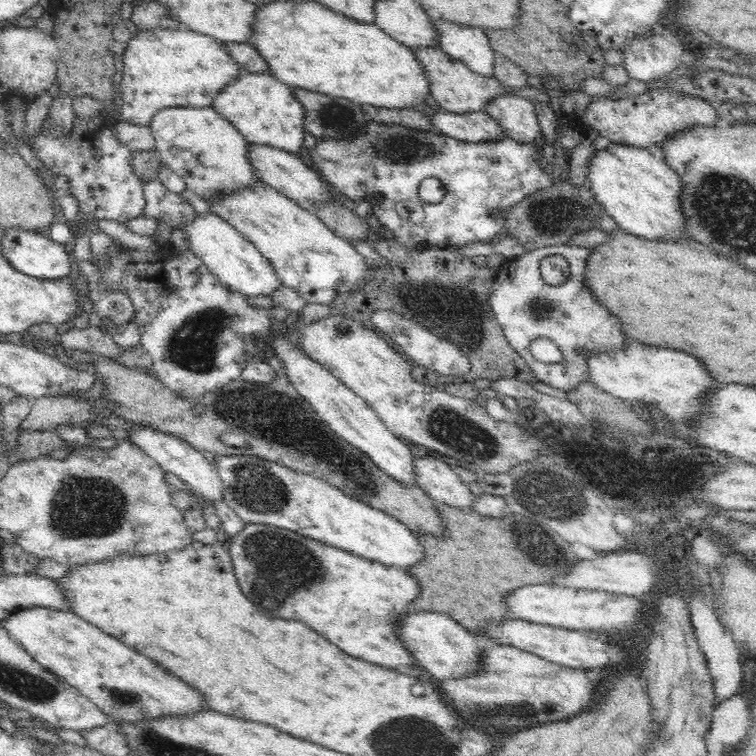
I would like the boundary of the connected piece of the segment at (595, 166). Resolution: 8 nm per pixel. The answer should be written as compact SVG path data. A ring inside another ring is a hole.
M612 143L606 150L598 150L588 167L587 182L591 185L594 200L627 233L648 240L694 241L685 232L685 216L682 214L680 177L660 159L656 152L625 144Z

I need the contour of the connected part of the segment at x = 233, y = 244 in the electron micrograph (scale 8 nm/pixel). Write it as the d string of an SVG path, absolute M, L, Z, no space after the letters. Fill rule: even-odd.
M210 211L204 214L198 213L193 219L182 225L181 229L187 234L188 248L194 253L194 256L203 260L208 270L222 284L230 287L230 290L248 296L260 294L268 296L282 286L270 261L264 258L260 251L238 230L218 215Z

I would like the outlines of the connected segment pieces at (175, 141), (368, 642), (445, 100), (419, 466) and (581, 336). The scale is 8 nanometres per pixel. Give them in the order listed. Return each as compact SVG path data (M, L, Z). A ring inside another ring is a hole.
M181 106L181 107L166 107L163 108L162 110L159 110L158 112L156 112L156 114L154 114L154 116L151 118L150 124L149 124L150 130L152 132L152 136L154 137L155 140L155 148L156 151L160 154L160 157L162 157L162 162L165 165L168 165L174 172L178 173L187 183L186 186L187 188L189 188L190 190L192 190L194 193L198 194L198 196L202 197L204 200L211 199L212 197L215 197L216 195L219 195L220 193L225 193L226 191L229 190L236 190L236 189L241 189L242 187L257 183L258 181L260 181L260 183L264 183L261 182L261 180L258 180L256 178L256 175L253 173L253 168L252 165L250 164L250 159L248 159L248 157L246 157L246 154L248 154L248 149L247 146L250 144L250 142L248 142L239 132L238 130L236 130L234 128L234 125L230 124L230 122L228 122L225 118L222 118L220 114L218 114L212 107L204 107L204 108L198 108L198 107L186 107L186 106Z
M245 523L244 528L232 535L230 540L229 553L240 588L258 610L268 616L308 624L348 656L390 668L419 666L395 633L397 618L414 611L411 602L421 591L416 578L406 570L386 566L334 546L314 542L296 532L266 524Z
M414 47L412 51L417 61L425 69L430 81L429 93L439 106L448 112L464 114L470 111L482 111L483 106L490 102L490 99L508 93L496 77L487 77L470 70L463 62L450 58L440 48Z
M415 455L413 465L415 484L424 489L434 502L465 509L473 508L476 489L462 482L450 461L437 455Z
M566 244L523 251L514 259L501 262L499 267L496 267L497 274L490 286L489 303L498 324L502 327L505 339L516 353L526 360L528 367L534 373L534 379L564 392L572 392L578 388L578 384L590 381L586 354L598 354L598 352L604 354L604 351L621 349L630 341L623 333L621 322L598 302L584 281L591 248ZM552 254L560 254L566 258L570 269L566 282L556 286L546 284L540 275L542 258ZM540 337L550 338L562 351L563 362L559 367L546 365L533 358L529 346L532 340Z

